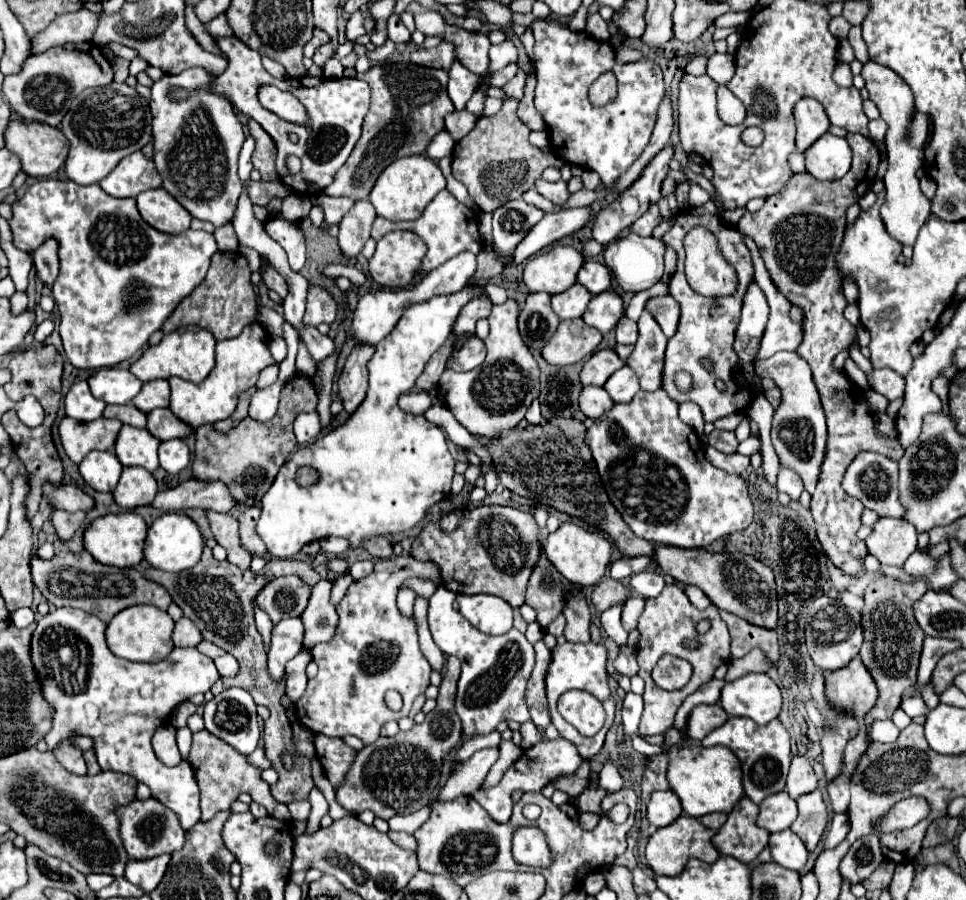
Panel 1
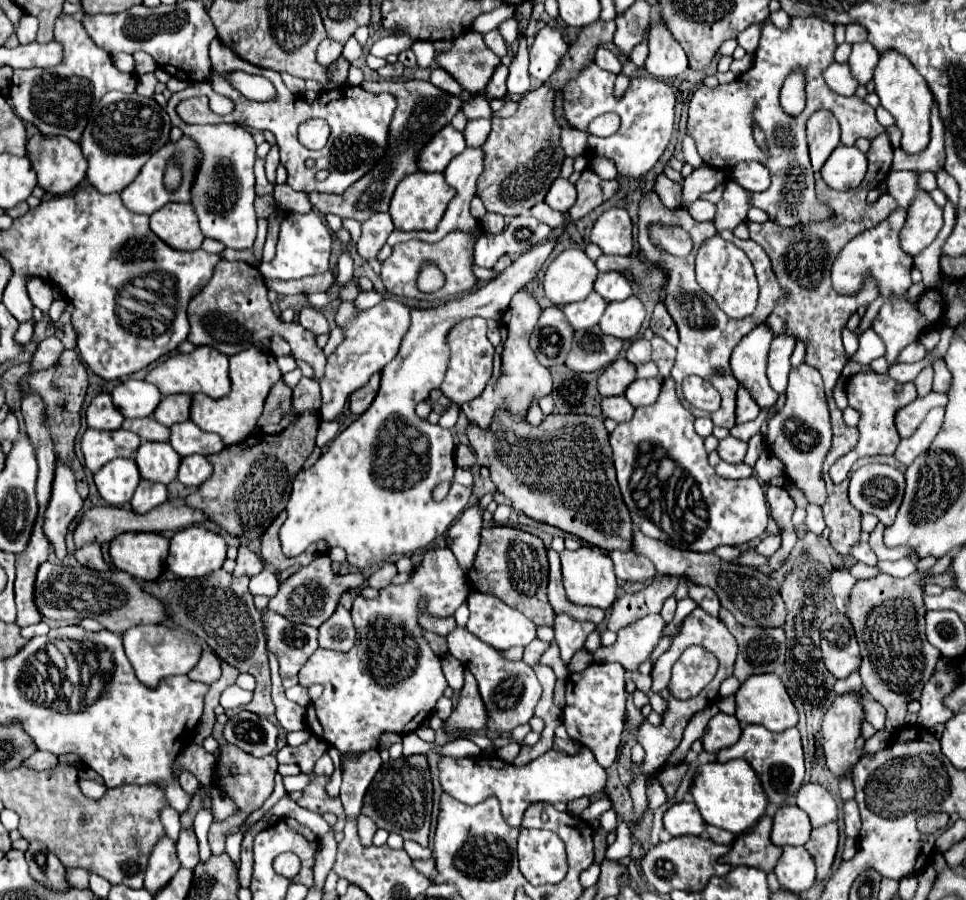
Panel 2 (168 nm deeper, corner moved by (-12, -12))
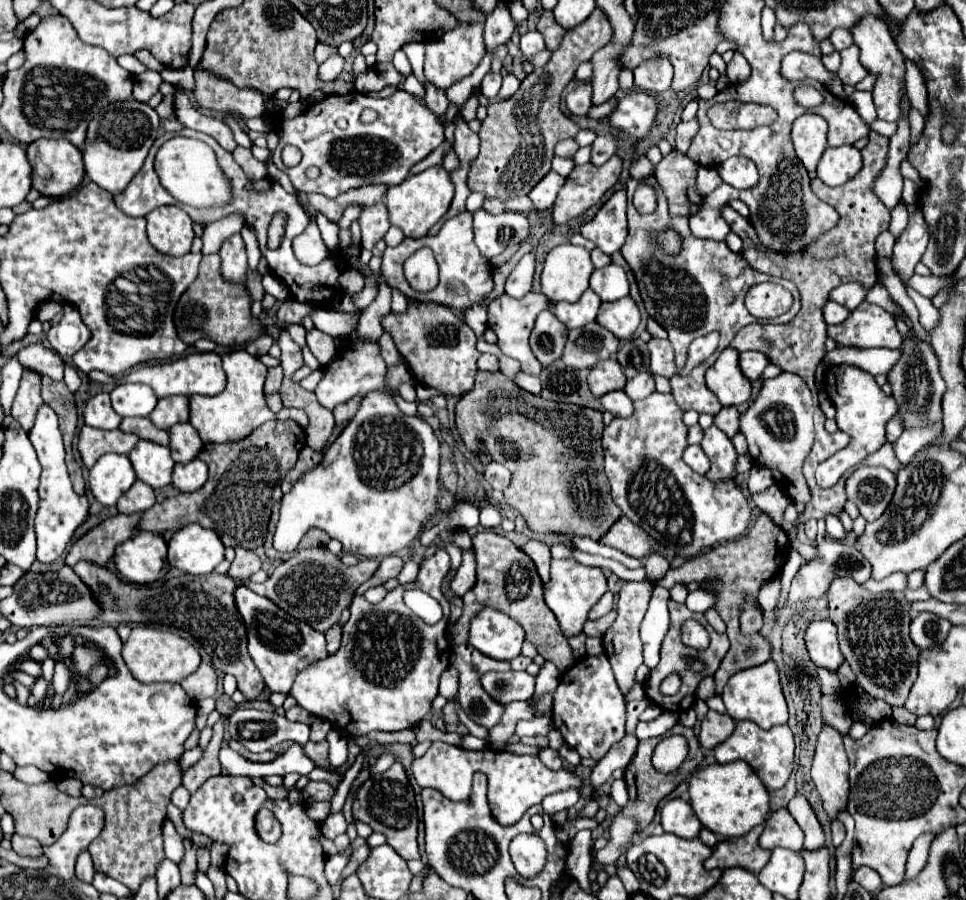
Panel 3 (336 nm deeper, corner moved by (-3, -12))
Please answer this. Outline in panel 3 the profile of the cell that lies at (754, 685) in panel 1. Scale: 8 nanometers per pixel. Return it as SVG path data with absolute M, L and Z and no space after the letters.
M773 660L765 662L763 666L755 666L755 668L733 674L729 678L727 686L723 688L721 698L725 702L727 714L733 720L751 720L763 730L769 730L777 724L787 724L787 720L789 720L787 704L785 704L785 698L781 692L781 684L779 684L779 672L777 672L777 666Z

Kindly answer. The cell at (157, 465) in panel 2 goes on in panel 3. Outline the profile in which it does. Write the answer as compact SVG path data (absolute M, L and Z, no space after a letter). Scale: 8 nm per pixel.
M139 440L137 446L129 452L129 460L135 468L139 480L147 482L153 488L163 488L171 482L171 470L175 466L167 446Z

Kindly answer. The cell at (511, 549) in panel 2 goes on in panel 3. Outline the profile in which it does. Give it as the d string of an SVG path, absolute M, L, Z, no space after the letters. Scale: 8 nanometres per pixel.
M483 530L473 536L473 550L477 556L477 582L475 586L463 596L463 616L461 616L461 626L469 626L469 620L479 612L483 606L493 606L505 614L509 614L513 620L517 620L525 632L527 640L535 644L537 652L545 658L557 664L561 672L571 668L575 662L571 656L571 648L559 630L557 618L553 612L547 608L543 600L543 584L537 574L537 568L533 560L519 548L515 546L509 538L495 534L493 530Z

